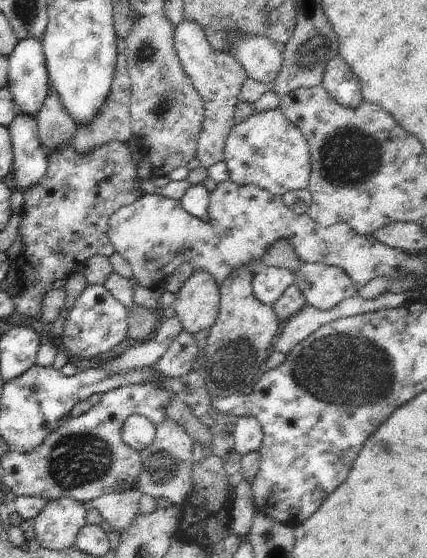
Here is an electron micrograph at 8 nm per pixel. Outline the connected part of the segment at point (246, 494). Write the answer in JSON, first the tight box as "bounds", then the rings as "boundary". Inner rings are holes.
{"bounds":[230,479,257,538],"boundary":[[[237,479],[234,496],[235,499],[230,513],[232,517],[230,529],[234,535],[245,538],[251,531],[254,515],[257,512],[251,482],[244,479]]]}

